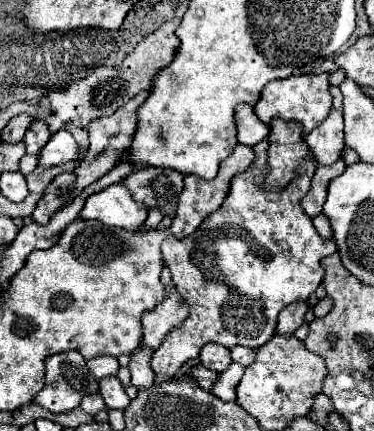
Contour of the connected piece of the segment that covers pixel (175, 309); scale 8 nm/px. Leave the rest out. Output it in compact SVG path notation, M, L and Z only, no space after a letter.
M167 267L161 273L161 283L167 289L165 299L157 305L155 311L149 311L149 313L143 315L141 347L147 347L151 351L157 351L161 347L163 339L167 337L167 333L171 329L175 329L177 325L181 325L189 315L189 307L183 299L179 299Z

